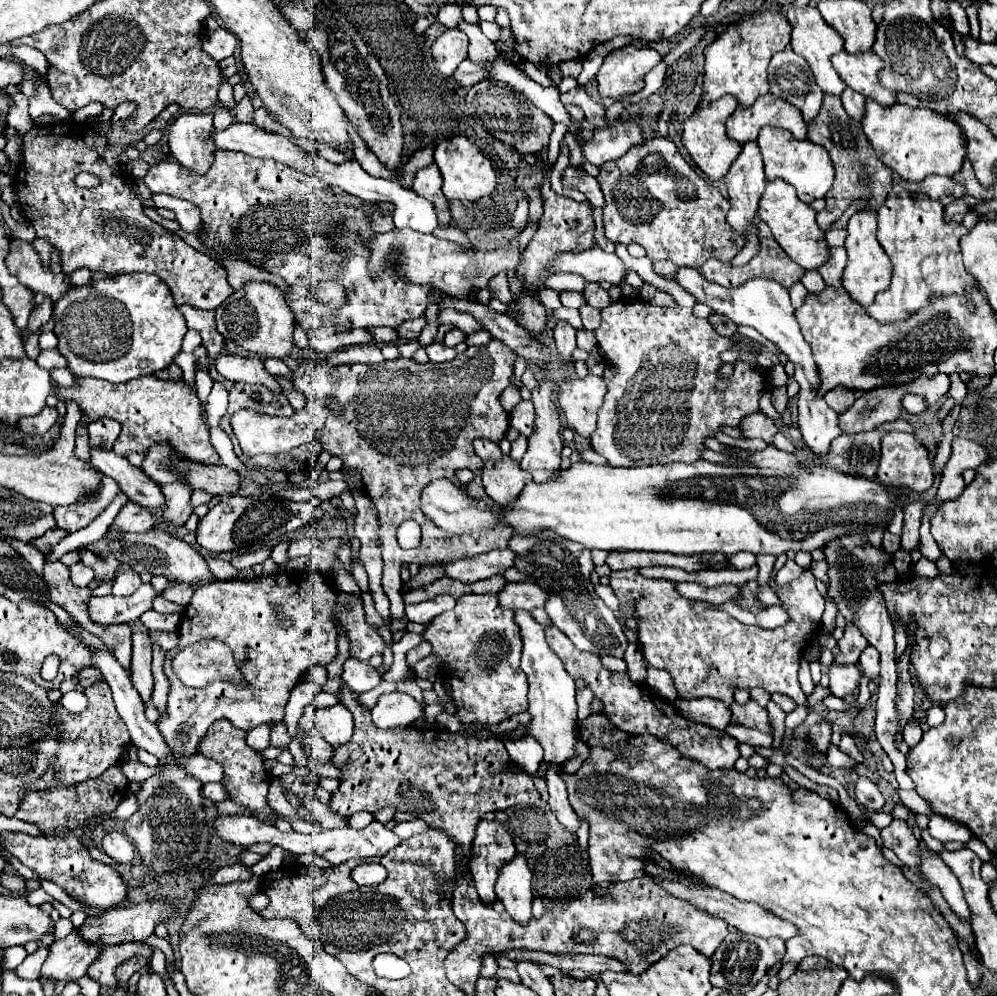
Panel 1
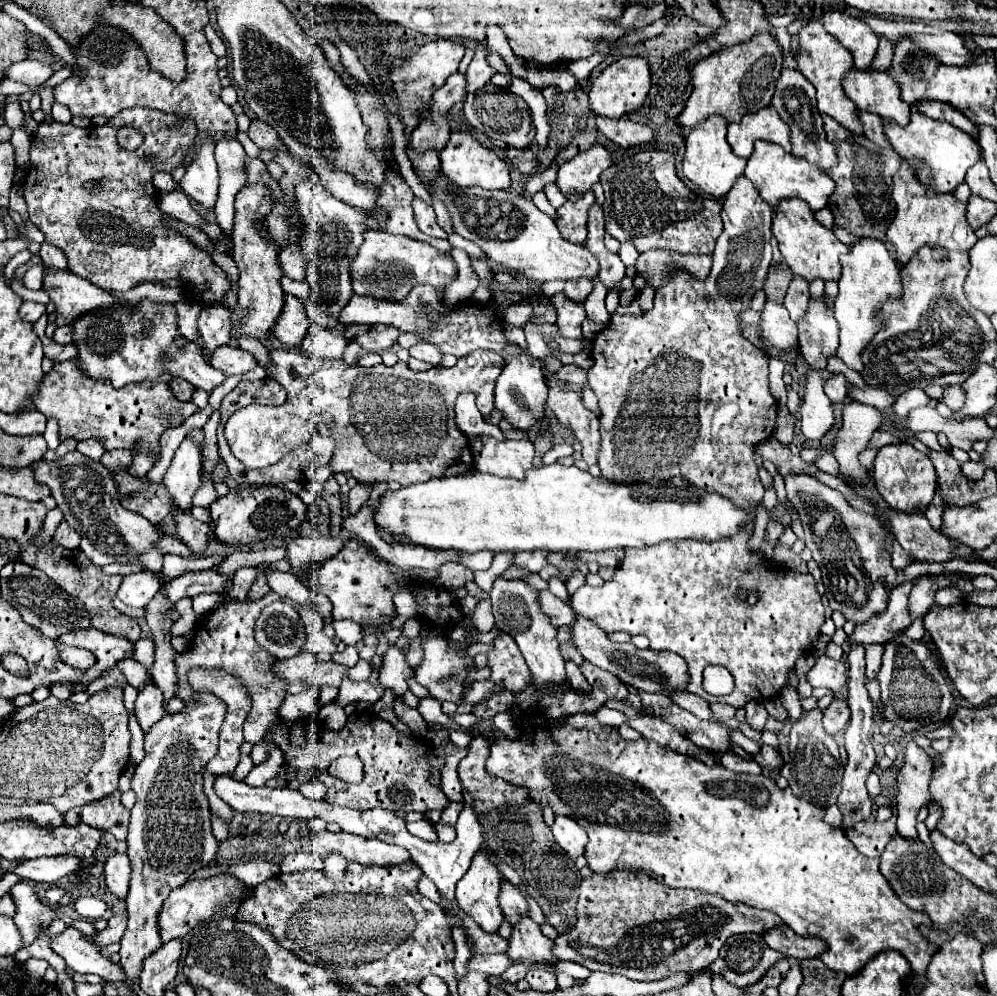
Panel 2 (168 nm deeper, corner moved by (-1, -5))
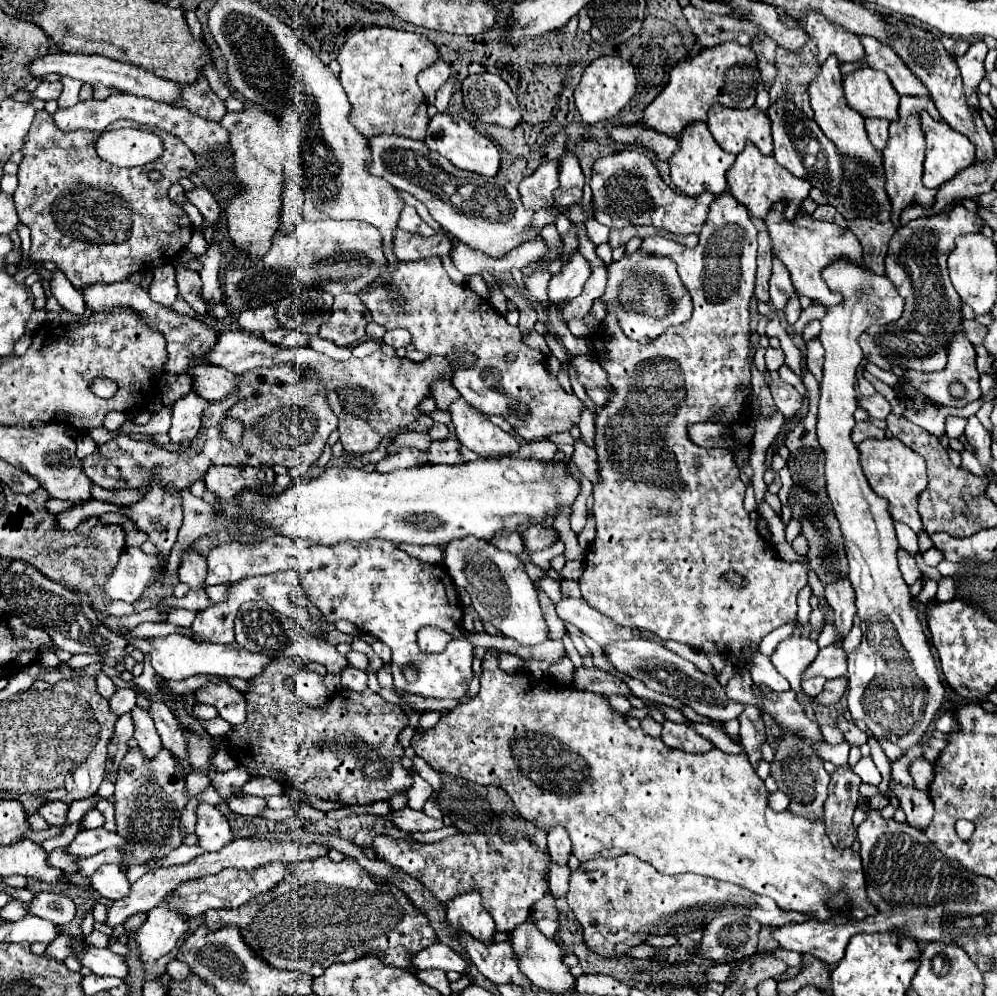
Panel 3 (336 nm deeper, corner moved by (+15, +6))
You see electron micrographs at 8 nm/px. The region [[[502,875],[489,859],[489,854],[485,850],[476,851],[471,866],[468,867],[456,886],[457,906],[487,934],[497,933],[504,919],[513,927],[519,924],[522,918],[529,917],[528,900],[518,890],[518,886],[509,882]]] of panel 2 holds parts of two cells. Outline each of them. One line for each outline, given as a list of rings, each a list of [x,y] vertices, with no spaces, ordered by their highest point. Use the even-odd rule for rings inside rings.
[[[485,850],[476,851],[471,866],[468,867],[456,886],[455,901],[457,901],[457,906],[487,934],[497,933],[504,920],[498,903],[502,875],[489,859],[489,854]]]
[[[504,877],[501,880],[498,903],[504,919],[510,922],[512,927],[519,924],[522,918],[529,917],[528,900],[518,890],[518,886],[515,886]]]

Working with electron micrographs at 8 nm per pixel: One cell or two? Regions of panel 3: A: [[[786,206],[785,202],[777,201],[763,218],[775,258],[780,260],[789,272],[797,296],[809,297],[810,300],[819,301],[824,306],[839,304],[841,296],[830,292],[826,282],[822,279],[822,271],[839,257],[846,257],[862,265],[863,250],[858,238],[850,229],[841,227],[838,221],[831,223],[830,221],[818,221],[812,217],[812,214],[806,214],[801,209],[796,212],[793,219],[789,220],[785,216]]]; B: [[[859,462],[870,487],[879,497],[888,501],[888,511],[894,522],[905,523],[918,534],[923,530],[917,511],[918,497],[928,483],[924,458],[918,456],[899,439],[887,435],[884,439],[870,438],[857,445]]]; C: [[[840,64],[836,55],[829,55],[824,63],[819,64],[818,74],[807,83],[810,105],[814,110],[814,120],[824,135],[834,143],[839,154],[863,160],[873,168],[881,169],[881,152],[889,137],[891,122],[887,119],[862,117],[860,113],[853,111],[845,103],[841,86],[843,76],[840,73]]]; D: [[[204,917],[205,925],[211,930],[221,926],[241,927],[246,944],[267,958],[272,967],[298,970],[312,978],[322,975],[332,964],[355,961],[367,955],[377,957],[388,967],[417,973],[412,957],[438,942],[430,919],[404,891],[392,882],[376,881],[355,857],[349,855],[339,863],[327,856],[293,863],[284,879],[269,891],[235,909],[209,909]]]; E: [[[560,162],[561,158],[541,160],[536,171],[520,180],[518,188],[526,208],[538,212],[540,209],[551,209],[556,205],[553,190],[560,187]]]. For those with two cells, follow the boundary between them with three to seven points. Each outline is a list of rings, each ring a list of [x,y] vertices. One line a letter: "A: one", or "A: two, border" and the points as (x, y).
A: one
B: one
C: two, border (865, 118), (863, 125), (866, 134), (871, 144), (880, 152)
D: one
E: one

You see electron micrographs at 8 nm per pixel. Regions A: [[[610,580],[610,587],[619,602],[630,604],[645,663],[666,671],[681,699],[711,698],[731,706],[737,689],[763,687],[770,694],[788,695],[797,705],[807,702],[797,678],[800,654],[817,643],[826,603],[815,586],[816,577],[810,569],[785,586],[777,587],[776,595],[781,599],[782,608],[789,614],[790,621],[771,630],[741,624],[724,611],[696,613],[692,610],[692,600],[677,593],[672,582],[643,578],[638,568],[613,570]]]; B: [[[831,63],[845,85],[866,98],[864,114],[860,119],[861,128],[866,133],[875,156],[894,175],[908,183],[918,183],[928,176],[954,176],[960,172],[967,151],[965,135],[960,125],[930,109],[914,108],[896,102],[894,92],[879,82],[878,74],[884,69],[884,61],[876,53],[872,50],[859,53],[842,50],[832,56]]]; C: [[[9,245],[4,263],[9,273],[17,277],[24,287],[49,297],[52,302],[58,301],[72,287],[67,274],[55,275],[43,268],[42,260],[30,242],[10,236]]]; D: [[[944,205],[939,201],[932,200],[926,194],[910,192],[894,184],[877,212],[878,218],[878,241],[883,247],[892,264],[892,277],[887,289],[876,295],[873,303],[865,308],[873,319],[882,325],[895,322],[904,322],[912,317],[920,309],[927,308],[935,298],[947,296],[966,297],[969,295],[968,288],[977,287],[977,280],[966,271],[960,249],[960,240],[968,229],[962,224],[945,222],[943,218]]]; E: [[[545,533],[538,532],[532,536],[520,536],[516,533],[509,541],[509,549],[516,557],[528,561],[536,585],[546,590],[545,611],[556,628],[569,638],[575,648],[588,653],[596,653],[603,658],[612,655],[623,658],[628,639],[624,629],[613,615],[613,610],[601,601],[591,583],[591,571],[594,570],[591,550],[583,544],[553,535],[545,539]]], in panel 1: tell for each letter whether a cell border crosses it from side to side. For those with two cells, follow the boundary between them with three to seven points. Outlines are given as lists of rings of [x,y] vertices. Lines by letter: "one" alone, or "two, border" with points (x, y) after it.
A: one
B: two, border (866, 98), (873, 98), (884, 106), (896, 102)
C: one
D: one
E: one

